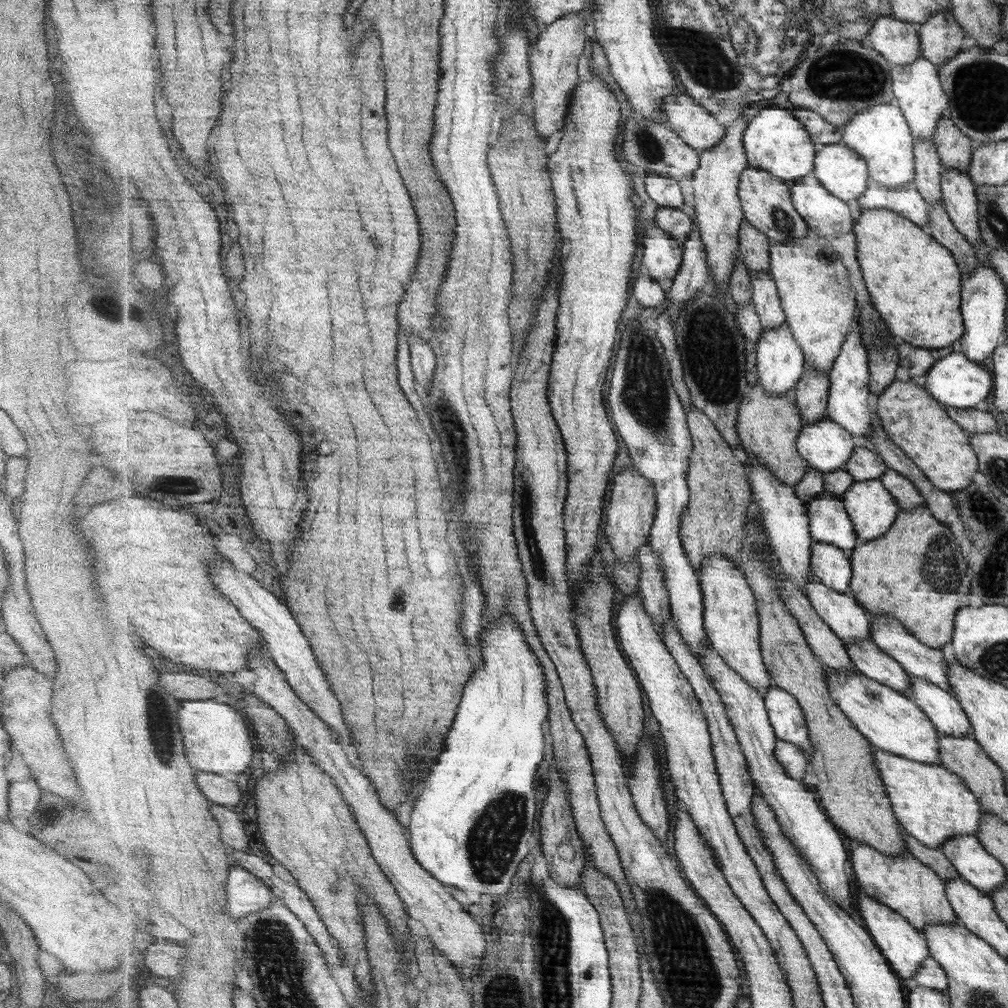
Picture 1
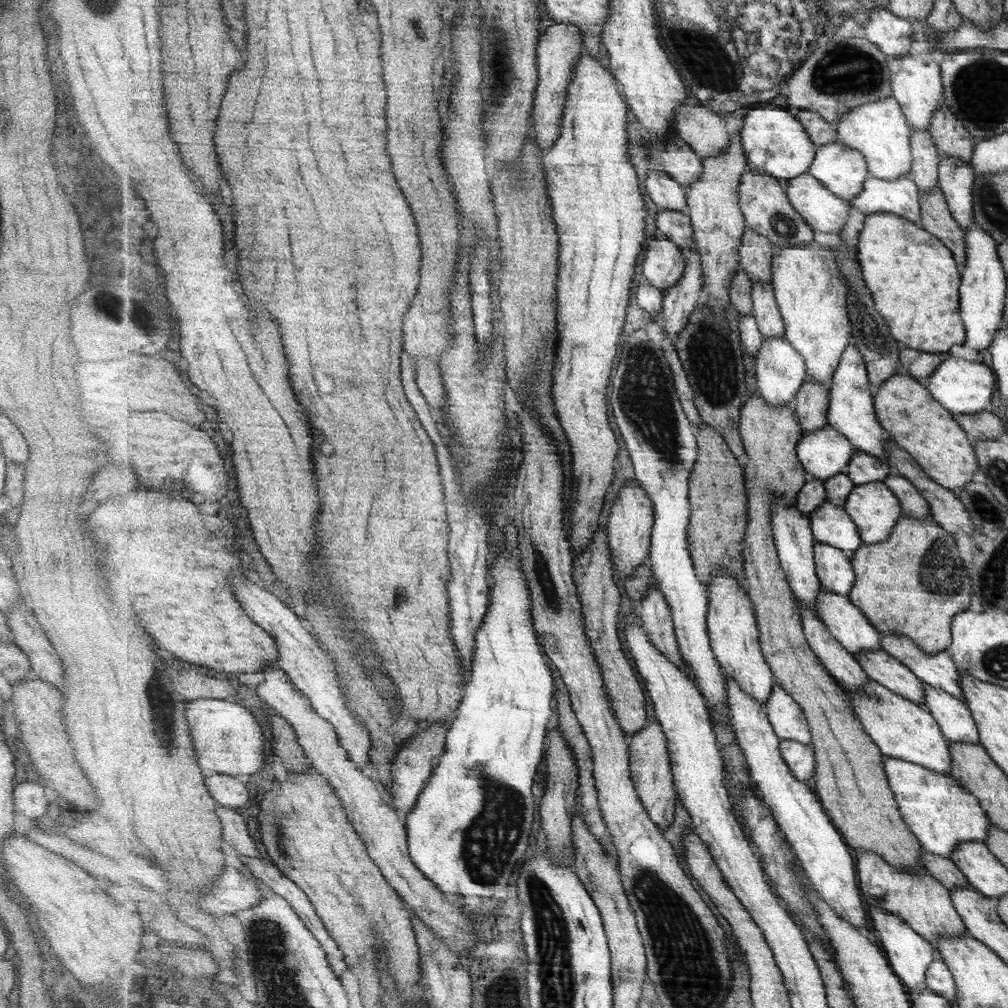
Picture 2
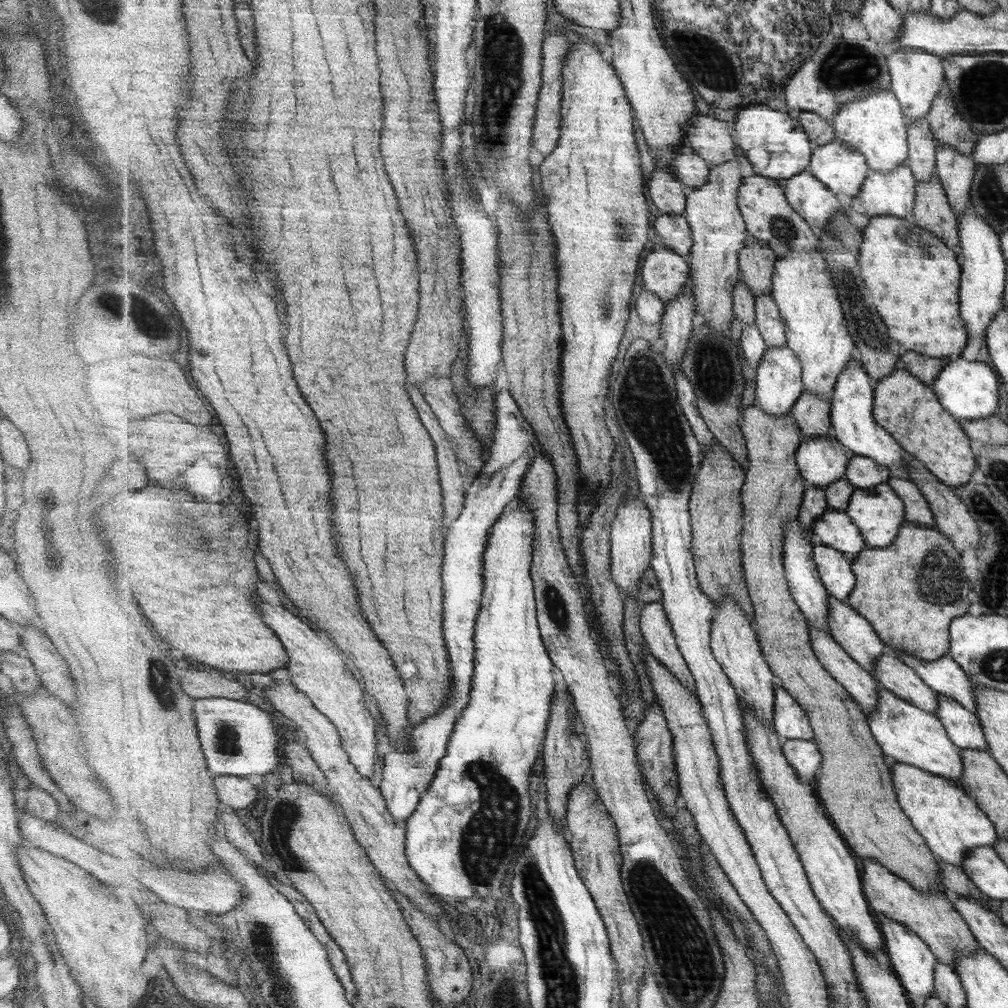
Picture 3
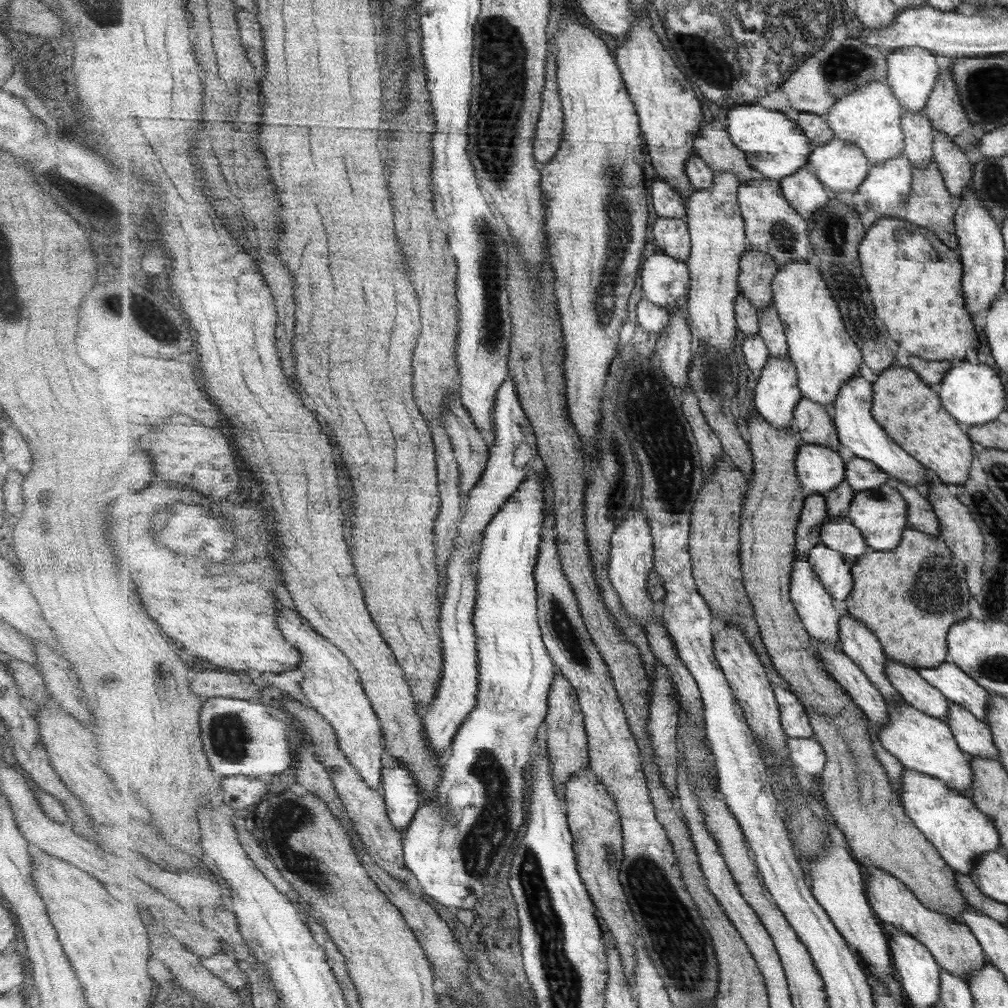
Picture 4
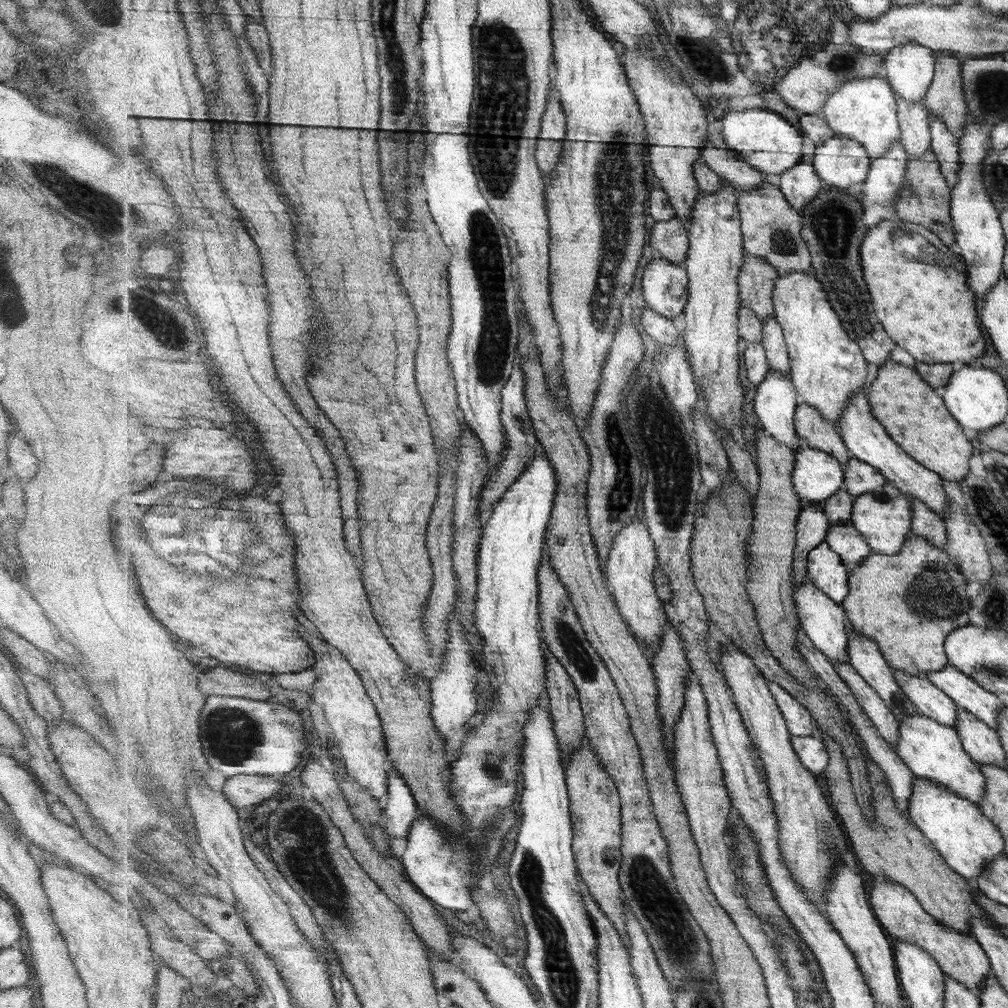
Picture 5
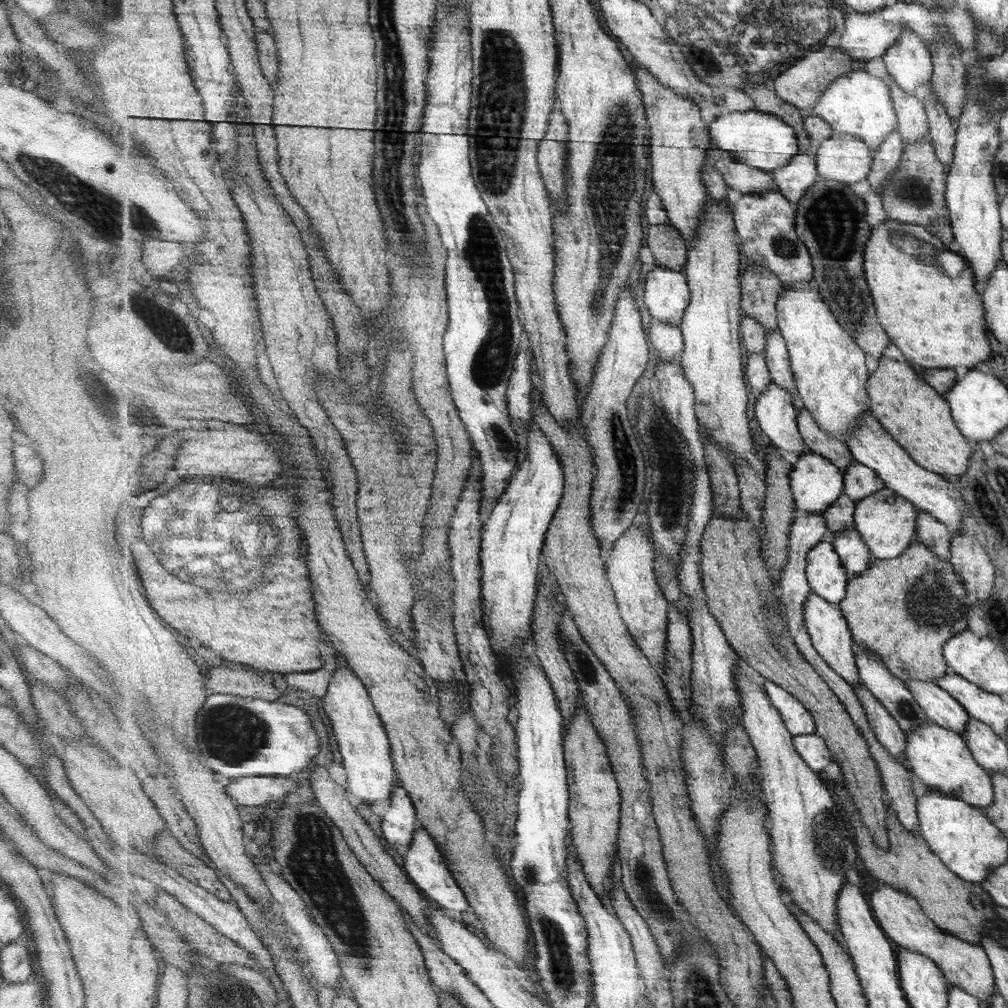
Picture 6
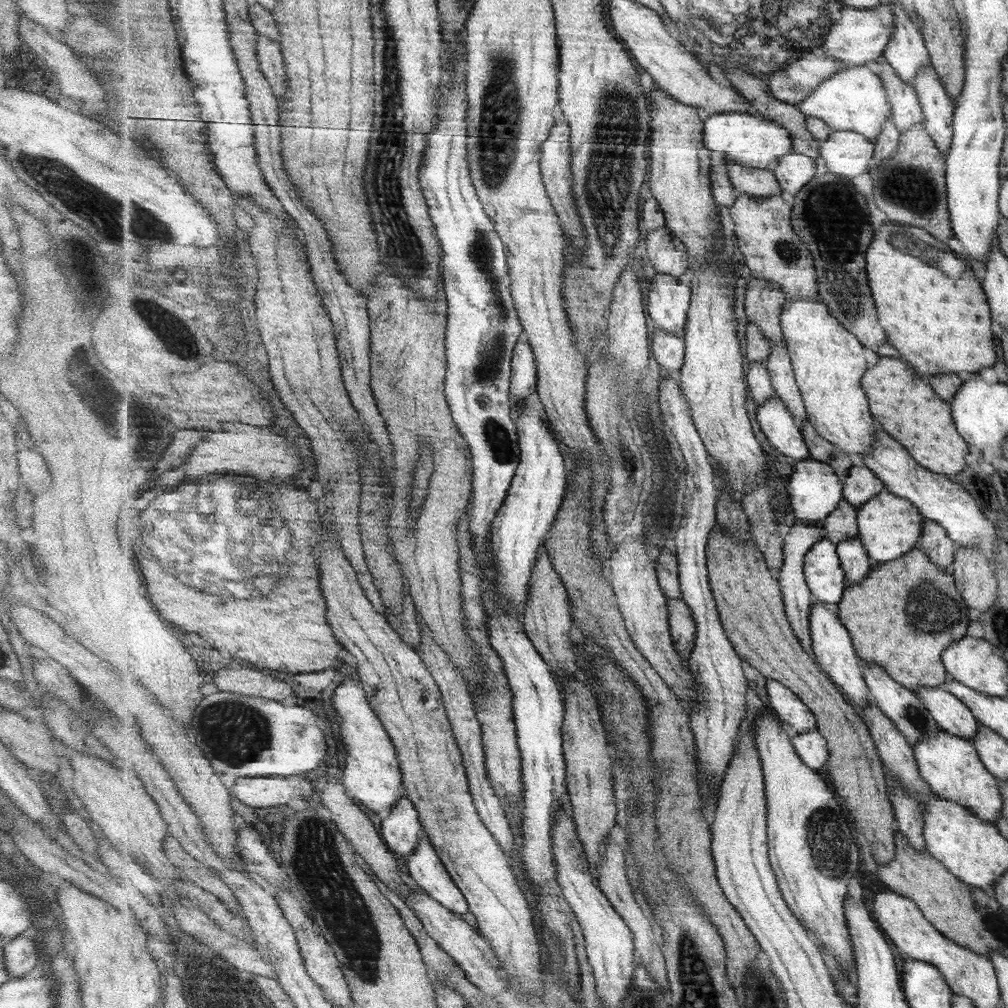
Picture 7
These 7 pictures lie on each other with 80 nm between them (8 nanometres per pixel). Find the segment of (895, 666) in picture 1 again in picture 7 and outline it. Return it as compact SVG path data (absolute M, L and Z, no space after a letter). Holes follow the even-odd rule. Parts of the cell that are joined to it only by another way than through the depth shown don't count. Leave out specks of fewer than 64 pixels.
M920 686L915 693L943 730L973 740L978 731L979 720L958 696L941 688L928 686Z

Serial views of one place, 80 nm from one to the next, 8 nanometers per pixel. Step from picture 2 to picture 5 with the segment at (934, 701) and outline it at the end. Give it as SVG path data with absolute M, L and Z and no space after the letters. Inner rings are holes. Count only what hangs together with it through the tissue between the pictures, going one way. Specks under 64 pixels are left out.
M959 707L956 729L974 761L1007 769L1004 744L996 728L991 728L966 708Z

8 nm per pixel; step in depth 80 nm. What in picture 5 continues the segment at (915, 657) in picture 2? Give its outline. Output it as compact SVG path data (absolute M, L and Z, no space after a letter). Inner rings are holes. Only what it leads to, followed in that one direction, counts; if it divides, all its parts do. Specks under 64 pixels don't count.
M947 665L943 670L930 672L927 677L959 707L966 708L991 728L997 728L999 711L1006 706L994 692L983 688L956 666Z

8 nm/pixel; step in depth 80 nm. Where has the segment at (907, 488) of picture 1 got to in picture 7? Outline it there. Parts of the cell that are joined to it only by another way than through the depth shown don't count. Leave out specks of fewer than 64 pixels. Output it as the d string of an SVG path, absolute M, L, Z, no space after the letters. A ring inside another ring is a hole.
M927 519L923 525L923 538L920 548L942 569L953 575L952 564L961 552L962 546L951 540L943 525Z

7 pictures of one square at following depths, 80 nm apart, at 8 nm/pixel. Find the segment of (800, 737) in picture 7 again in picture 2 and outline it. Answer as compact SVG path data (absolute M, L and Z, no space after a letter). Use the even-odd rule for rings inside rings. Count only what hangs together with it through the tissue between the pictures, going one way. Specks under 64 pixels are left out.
M782 739L780 748L783 759L785 759L787 765L791 768L791 772L799 780L805 782L805 780L809 780L811 776L814 776L818 757L815 756L815 751L811 745L795 740Z

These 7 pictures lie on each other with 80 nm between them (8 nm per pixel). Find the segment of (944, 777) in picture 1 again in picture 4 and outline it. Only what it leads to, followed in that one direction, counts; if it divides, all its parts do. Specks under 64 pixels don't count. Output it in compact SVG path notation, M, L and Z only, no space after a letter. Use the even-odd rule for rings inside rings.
M905 768L902 774L902 805L921 832L938 848L939 854L957 872L970 875L974 864L991 851L1001 851L1002 839L998 828L987 813L967 795L951 788L944 780Z

